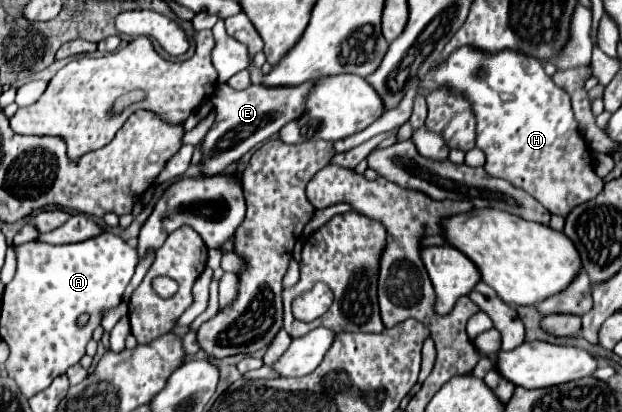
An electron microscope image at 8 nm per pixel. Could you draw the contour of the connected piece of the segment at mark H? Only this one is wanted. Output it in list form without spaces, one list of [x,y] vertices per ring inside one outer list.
[[[474,45],[454,49],[446,61],[434,65],[418,81],[418,87],[410,89],[410,93],[406,93],[394,109],[388,109],[382,119],[370,125],[370,129],[336,141],[336,153],[346,153],[378,133],[400,127],[408,121],[414,99],[428,97],[440,87],[448,87],[456,97],[464,97],[470,103],[476,117],[476,147],[486,153],[484,169],[492,177],[510,181],[514,187],[530,193],[550,213],[562,217],[570,213],[574,205],[590,201],[602,191],[604,181],[590,165],[588,145],[578,131],[570,95],[554,85],[538,59],[512,49],[498,53],[484,53]]]

